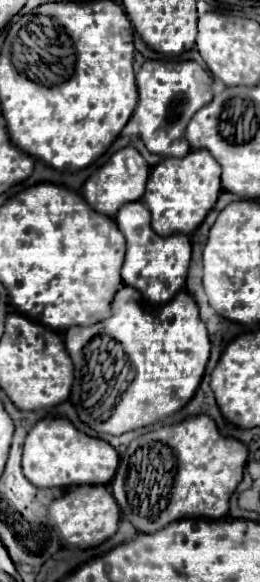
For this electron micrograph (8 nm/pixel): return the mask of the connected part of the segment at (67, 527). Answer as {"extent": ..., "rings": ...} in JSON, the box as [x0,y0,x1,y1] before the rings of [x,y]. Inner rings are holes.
{"extent":[48,486,120,548],"rings":[[[76,486],[50,504],[48,516],[70,544],[78,548],[92,548],[100,546],[104,540],[116,534],[120,522],[120,508],[106,486]]]}

